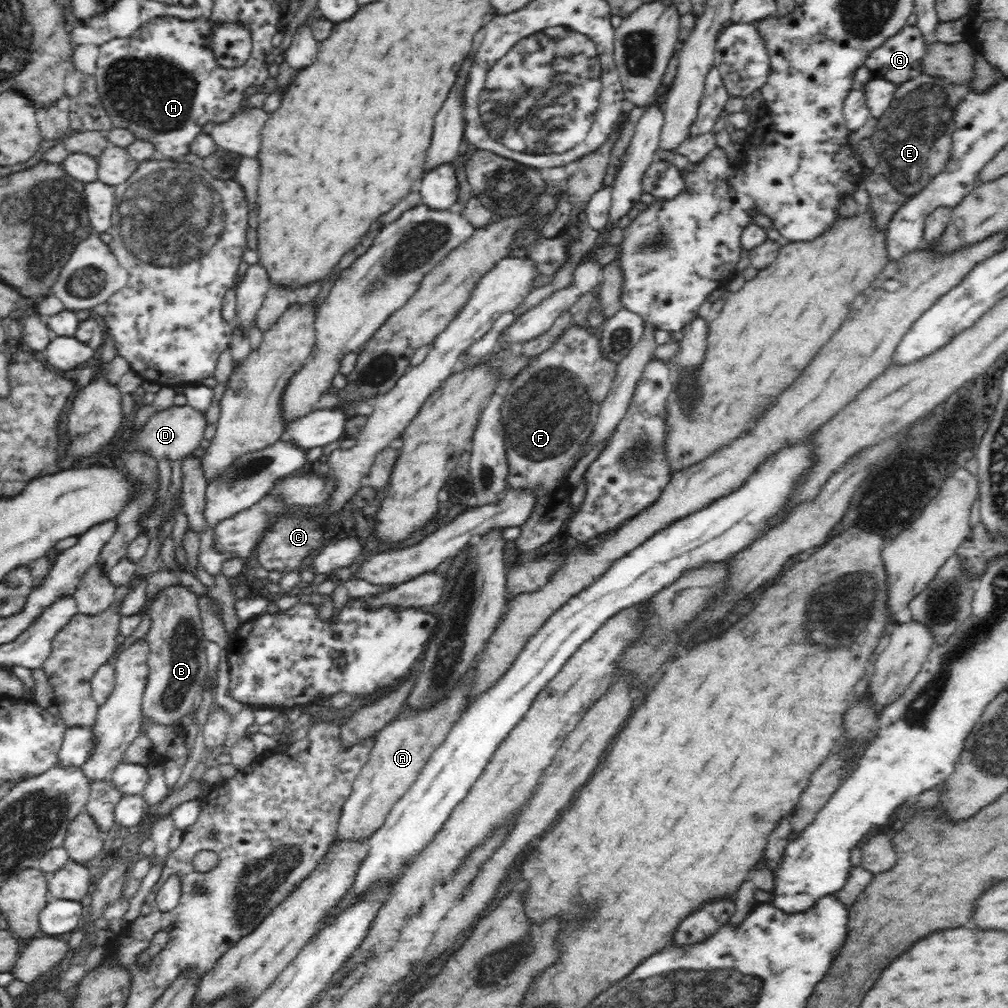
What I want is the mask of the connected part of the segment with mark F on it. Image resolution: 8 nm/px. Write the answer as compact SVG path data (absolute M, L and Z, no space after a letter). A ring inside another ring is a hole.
M570 324L556 341L550 349L530 358L526 368L502 390L501 420L506 430L509 467L503 490L531 490L535 496L533 513L515 540L522 552L536 550L551 538L558 538L578 512L572 506L574 482L570 478L574 478L578 462L590 454L590 449L584 448L596 426L604 396L609 394L606 380L614 380L617 368L617 363L604 356L597 333L589 328Z

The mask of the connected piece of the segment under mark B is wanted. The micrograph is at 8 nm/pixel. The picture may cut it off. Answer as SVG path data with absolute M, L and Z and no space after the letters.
M170 586L157 597L149 612L150 630L145 636L150 647L148 676L143 693L142 713L160 724L178 722L188 715L196 702L201 685L208 672L198 597L188 588Z

